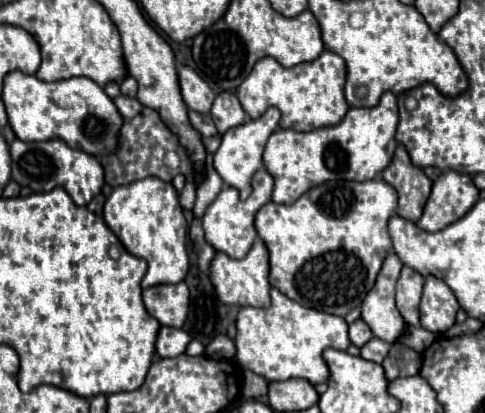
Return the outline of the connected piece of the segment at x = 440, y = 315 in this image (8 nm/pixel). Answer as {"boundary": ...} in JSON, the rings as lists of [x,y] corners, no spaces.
{"boundary":[[[436,276],[424,278],[424,292],[422,292],[422,302],[420,302],[422,328],[434,334],[442,334],[450,330],[454,326],[458,308],[460,304],[444,280]]]}

